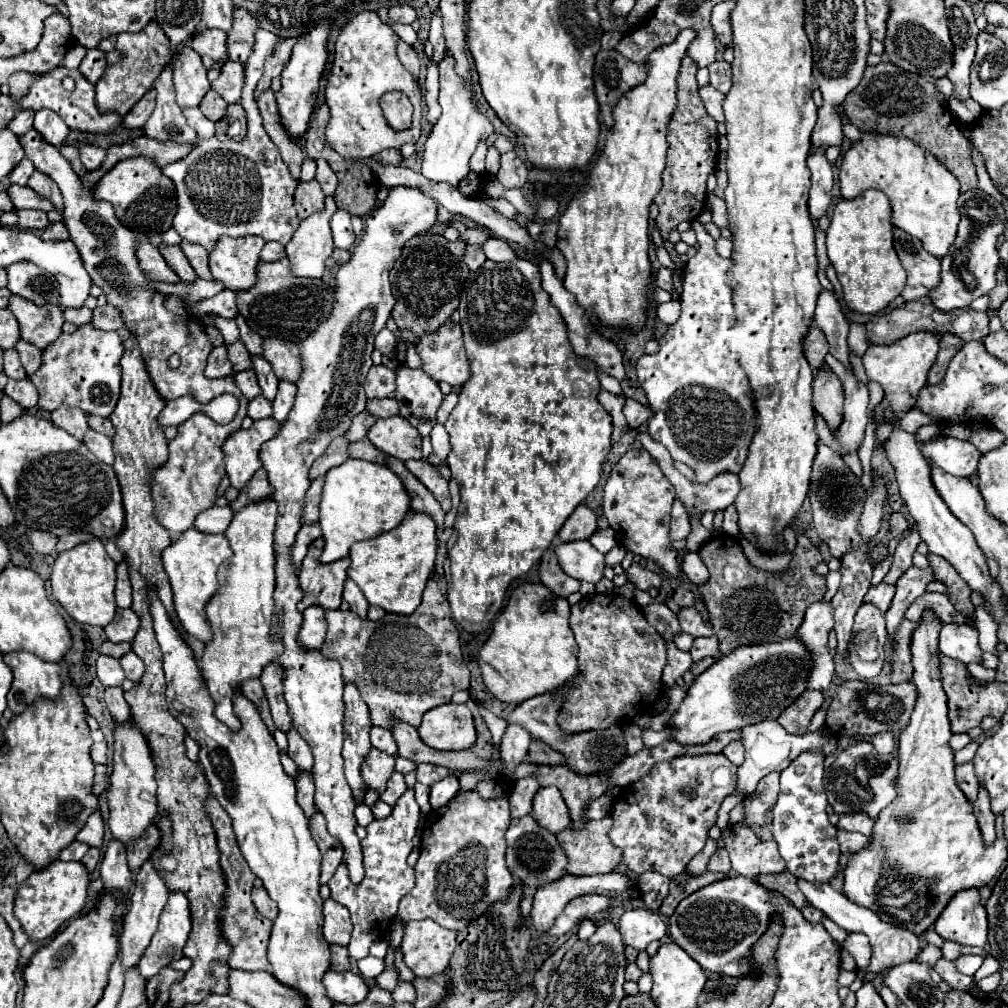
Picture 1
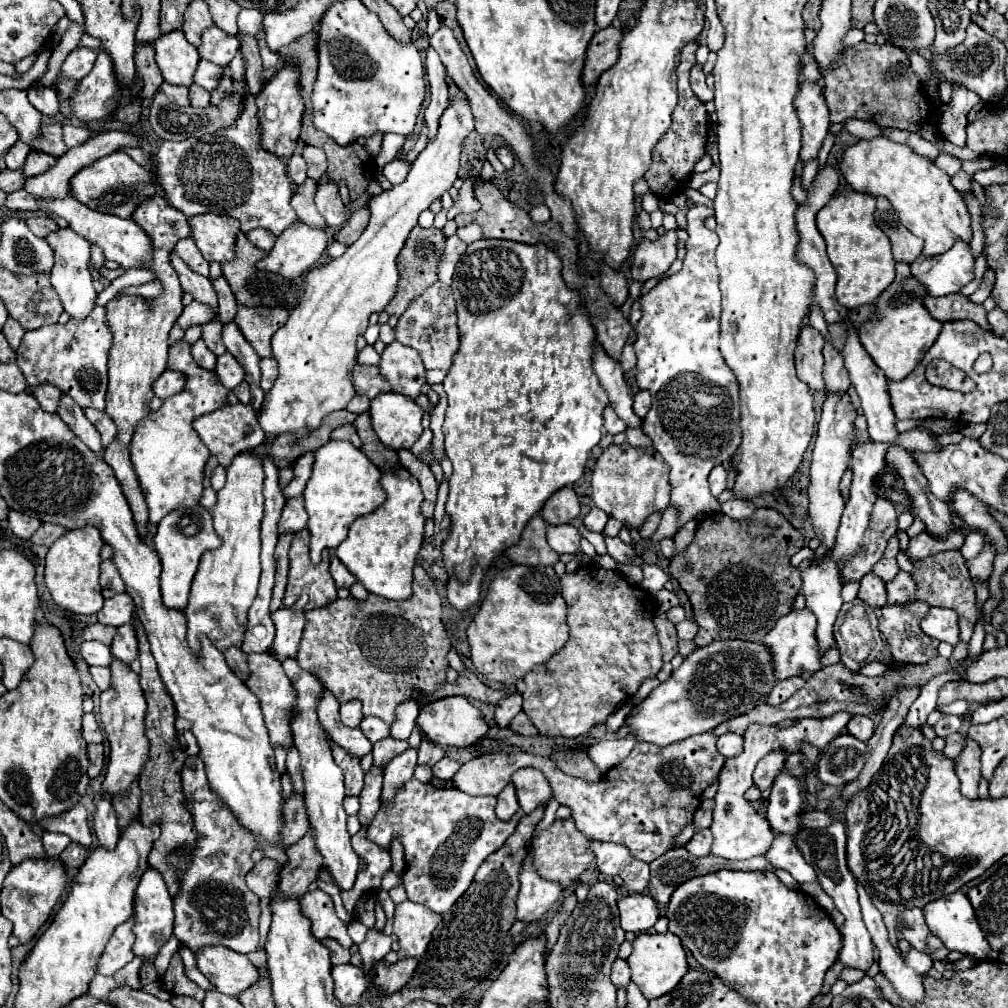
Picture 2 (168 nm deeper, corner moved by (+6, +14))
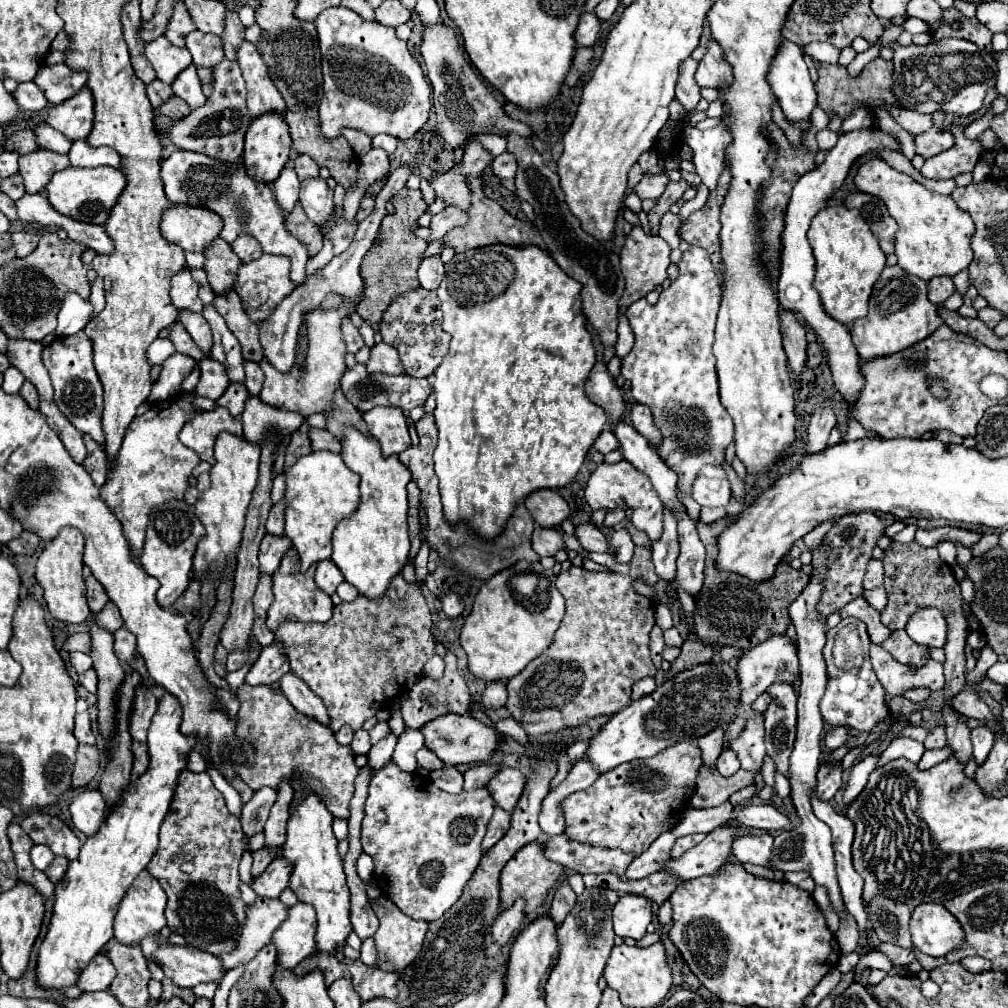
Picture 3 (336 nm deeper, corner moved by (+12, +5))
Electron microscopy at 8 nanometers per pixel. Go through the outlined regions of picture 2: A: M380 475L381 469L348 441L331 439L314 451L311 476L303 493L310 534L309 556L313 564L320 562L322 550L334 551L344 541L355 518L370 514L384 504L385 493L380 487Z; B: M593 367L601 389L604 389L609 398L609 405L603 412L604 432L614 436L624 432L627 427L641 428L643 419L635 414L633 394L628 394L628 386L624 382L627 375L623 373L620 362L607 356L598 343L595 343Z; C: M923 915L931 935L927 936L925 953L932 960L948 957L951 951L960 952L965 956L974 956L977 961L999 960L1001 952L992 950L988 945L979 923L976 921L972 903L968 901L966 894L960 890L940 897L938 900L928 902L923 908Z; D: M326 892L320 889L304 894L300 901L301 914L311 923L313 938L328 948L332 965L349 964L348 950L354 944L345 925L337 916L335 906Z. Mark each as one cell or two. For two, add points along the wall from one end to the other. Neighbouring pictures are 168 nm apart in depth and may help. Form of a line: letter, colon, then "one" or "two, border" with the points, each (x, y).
A: one
B: two, border (609, 404), (613, 412), (627, 426)
C: two, border (931, 935), (936, 936), (949, 952)
D: two, border (321, 941), (325, 937), (333, 938), (347, 949)

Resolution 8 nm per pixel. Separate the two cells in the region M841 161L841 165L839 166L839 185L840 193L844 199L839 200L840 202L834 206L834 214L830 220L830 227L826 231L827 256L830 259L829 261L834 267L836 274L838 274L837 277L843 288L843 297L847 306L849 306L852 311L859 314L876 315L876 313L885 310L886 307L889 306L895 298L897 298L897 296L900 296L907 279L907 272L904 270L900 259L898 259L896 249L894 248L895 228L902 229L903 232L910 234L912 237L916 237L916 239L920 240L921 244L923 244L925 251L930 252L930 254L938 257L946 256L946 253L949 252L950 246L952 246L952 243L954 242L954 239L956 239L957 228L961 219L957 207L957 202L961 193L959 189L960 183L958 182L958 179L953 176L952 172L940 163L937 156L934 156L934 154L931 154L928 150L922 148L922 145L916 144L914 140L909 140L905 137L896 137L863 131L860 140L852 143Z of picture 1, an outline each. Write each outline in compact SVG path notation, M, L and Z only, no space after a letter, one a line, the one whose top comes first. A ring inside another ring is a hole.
M863 131L860 140L852 143L844 154L839 166L840 193L844 199L858 197L869 188L881 190L890 199L892 206L892 222L895 228L920 240L925 251L938 257L946 256L950 246L956 239L957 228L961 219L957 202L960 197L960 183L952 172L942 165L937 156L905 137L889 136L870 131Z
M869 188L858 197L839 201L826 231L827 256L838 274L847 306L859 314L876 315L900 296L907 279L894 248L890 199L881 190Z

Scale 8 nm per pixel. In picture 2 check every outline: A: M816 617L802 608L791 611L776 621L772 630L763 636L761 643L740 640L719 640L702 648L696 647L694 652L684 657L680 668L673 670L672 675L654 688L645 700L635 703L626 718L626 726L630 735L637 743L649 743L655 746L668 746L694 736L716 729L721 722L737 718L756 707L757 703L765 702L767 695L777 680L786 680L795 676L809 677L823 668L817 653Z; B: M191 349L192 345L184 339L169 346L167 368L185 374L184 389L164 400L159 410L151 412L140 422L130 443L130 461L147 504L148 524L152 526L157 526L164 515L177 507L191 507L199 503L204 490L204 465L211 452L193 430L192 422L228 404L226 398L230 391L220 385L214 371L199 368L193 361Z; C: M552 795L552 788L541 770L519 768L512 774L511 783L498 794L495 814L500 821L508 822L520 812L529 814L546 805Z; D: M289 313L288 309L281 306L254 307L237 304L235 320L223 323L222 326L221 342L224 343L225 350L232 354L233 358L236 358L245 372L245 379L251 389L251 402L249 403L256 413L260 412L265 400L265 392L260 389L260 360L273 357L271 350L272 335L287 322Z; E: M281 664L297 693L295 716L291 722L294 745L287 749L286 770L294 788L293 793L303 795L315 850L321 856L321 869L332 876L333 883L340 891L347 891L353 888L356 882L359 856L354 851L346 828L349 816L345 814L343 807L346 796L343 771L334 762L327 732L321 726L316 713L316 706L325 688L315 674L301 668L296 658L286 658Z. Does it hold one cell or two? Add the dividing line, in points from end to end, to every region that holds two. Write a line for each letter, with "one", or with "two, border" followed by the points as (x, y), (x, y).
A: two, border (760, 643), (771, 656), (772, 673), (777, 679)
B: one
C: two, border (511, 783), (515, 789), (515, 797), (520, 811)
D: two, border (235, 321), (241, 334), (260, 359)
E: two, border (293, 746), (299, 754), (303, 794)

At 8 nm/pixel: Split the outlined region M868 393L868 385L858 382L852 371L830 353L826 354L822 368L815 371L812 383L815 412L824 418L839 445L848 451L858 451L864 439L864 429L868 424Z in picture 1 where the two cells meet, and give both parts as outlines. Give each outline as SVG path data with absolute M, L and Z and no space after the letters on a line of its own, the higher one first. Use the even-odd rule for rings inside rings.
M830 353L826 354L825 364L838 376L845 392L844 420L838 427L835 438L839 445L848 451L858 451L864 439L864 429L868 424L870 394L868 385L858 382L851 370Z
M825 363L815 371L812 395L815 412L824 418L828 428L835 433L844 420L845 392L838 376Z

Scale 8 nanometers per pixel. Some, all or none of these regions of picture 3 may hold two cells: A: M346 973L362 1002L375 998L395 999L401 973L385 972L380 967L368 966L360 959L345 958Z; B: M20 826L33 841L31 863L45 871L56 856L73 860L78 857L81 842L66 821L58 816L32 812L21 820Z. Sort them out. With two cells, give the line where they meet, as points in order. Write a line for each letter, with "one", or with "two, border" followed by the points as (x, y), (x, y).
A: one
B: two, border (33, 844), (45, 844), (57, 855)

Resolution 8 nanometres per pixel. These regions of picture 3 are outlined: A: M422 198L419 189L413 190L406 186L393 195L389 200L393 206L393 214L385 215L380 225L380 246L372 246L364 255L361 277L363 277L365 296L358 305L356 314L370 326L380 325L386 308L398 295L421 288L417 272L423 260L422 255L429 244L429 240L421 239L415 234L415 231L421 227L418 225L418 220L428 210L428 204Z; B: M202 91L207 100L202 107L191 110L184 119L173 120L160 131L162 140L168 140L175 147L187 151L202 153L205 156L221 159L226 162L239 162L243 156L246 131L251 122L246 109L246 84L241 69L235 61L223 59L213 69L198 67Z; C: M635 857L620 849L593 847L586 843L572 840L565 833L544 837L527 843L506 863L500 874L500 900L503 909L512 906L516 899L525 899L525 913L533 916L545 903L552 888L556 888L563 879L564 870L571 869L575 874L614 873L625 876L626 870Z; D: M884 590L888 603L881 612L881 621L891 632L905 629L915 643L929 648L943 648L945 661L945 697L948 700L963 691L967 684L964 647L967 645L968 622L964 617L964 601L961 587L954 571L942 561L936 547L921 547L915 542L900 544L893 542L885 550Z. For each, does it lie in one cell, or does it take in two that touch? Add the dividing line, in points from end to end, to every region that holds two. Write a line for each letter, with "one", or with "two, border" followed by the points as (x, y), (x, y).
A: one
B: two, border (213, 70), (212, 89), (207, 97)
C: two, border (543, 841), (543, 853), (565, 868)
D: two, border (905, 628), (907, 620), (918, 608), (933, 606), (946, 622), (946, 640), (943, 647)

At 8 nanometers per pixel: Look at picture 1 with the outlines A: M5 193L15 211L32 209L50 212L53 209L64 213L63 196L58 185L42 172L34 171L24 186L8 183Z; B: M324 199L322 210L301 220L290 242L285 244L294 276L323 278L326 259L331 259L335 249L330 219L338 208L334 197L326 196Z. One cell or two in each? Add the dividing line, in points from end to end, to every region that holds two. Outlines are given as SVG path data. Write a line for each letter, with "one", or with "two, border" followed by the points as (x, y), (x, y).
A: two, border (26, 185), (47, 199), (53, 208)
B: one

